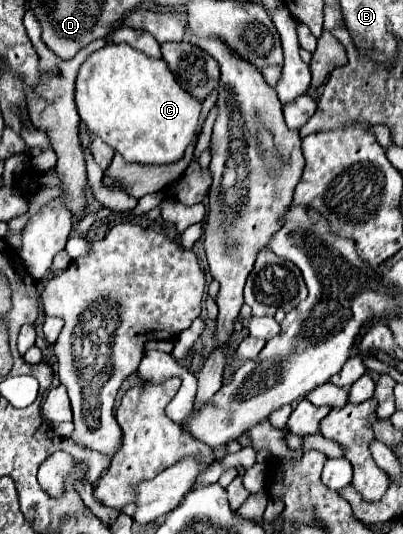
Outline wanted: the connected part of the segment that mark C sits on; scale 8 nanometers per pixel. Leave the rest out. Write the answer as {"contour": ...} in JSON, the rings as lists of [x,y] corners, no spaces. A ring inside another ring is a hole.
{"contour":[[[110,43],[98,51],[94,51],[80,67],[76,77],[76,105],[78,115],[86,123],[88,131],[100,137],[106,145],[110,145],[116,153],[120,153],[130,163],[142,165],[168,165],[178,161],[186,147],[194,143],[198,135],[200,109],[202,103],[190,93],[186,93],[170,73],[166,61],[152,59],[128,43]]]}

